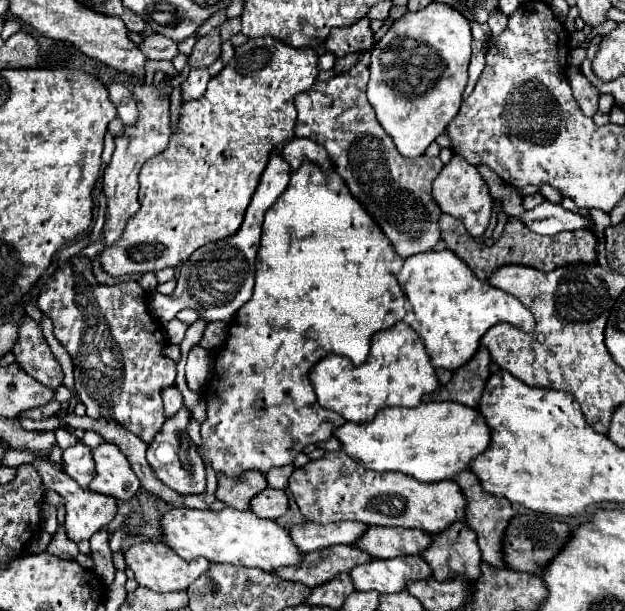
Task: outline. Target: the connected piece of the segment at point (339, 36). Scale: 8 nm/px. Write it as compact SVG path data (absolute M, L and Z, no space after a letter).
M364 16L352 26L344 28L332 28L328 40L326 40L326 50L334 52L338 58L344 54L354 54L354 52L364 52L370 50L376 44L374 32L370 30L370 18Z

